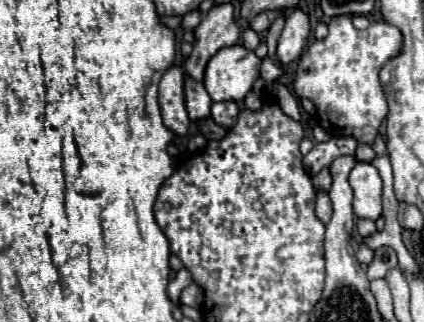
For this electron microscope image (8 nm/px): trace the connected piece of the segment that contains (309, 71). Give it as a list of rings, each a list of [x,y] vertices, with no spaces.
[[[351,16],[333,18],[329,34],[313,42],[303,52],[293,90],[297,98],[315,102],[319,126],[329,136],[351,136],[361,144],[373,146],[383,120],[387,118],[387,96],[379,82],[379,70],[401,54],[403,34],[397,26],[387,22],[371,22],[365,30],[357,30]]]

